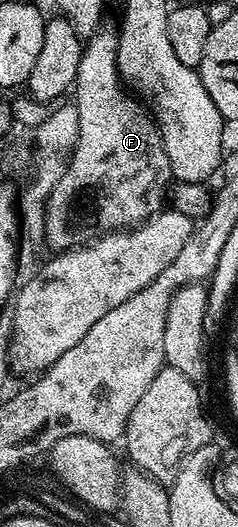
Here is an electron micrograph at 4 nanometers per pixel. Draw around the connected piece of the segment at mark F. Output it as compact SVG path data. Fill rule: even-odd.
M97 29L84 42L82 60L78 64L78 76L74 87L74 105L78 112L78 140L72 150L65 175L50 192L45 204L45 238L47 249L52 252L74 250L86 246L97 238L133 226L159 214L165 209L166 199L173 185L172 165L166 156L162 136L147 109L120 81L116 67L118 33L115 29Z

